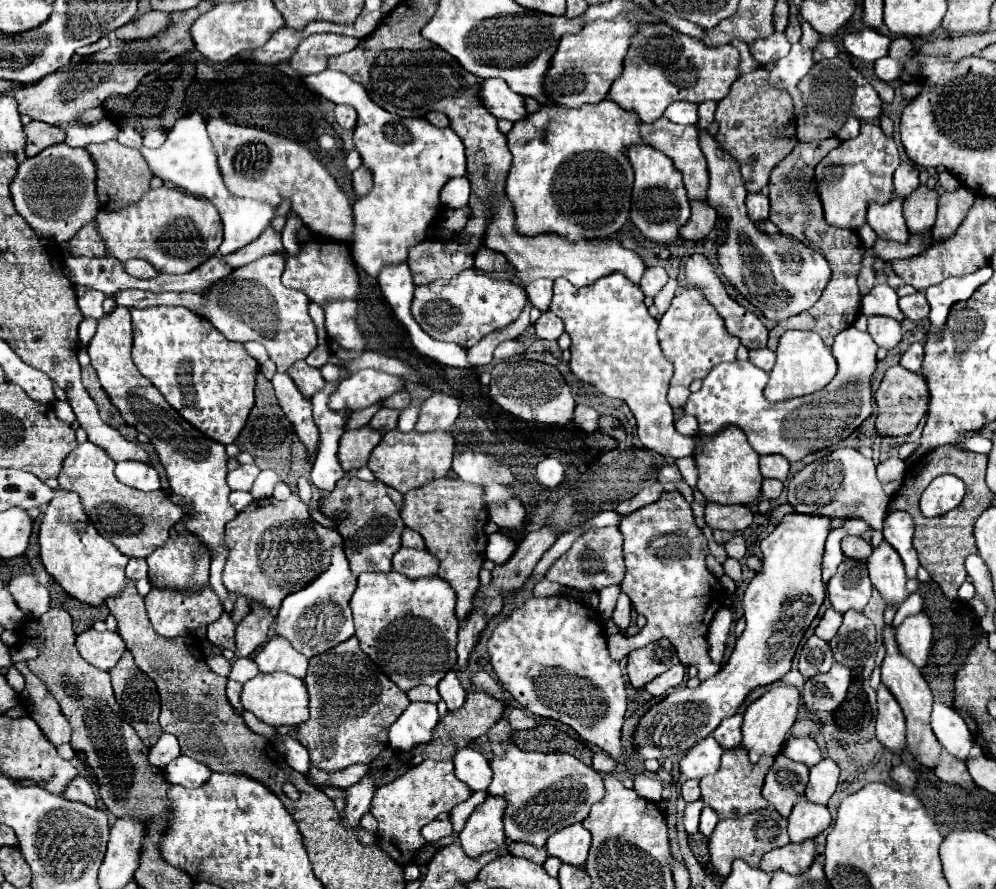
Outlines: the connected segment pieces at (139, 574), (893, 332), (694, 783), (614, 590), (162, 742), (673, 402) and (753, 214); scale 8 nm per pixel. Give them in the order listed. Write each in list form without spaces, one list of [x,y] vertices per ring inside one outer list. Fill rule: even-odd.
[[[130,558],[128,566],[126,566],[126,578],[136,582],[136,580],[148,576],[146,570],[148,570],[148,568],[146,568],[146,560],[142,560],[142,558]]]
[[[870,316],[868,318],[868,334],[874,338],[874,342],[880,348],[894,348],[900,338],[902,338],[902,330],[900,330],[900,322],[886,318],[886,316]]]
[[[686,780],[682,784],[682,798],[686,802],[694,802],[694,800],[700,800],[700,786],[698,786],[698,780]]]
[[[610,586],[610,588],[604,588],[598,592],[600,596],[600,604],[598,604],[598,612],[600,612],[600,618],[602,620],[610,620],[612,616],[612,610],[616,606],[616,600],[620,596],[620,586]]]
[[[164,732],[158,738],[158,742],[150,748],[150,764],[158,766],[158,768],[164,768],[164,764],[172,762],[176,756],[180,756],[178,740],[174,734],[168,734],[168,732]]]
[[[670,386],[668,390],[668,402],[672,408],[682,408],[690,396],[690,390],[686,386]]]
[[[748,194],[746,196],[746,208],[748,208],[748,216],[756,222],[756,220],[768,220],[768,196],[764,194]]]

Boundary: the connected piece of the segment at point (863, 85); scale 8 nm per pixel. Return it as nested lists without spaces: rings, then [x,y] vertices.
[[[832,58],[818,62],[804,80],[800,80],[800,92],[806,102],[806,120],[796,124],[796,136],[800,142],[812,142],[818,138],[828,138],[844,124],[848,116],[856,116],[862,122],[874,120],[882,112],[882,100],[874,86],[850,64],[846,58]]]

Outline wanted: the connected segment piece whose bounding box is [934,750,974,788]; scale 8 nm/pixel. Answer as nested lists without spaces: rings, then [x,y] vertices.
[[[946,750],[940,752],[940,760],[934,768],[936,776],[942,780],[942,782],[950,782],[950,784],[960,784],[962,788],[972,788],[974,782],[966,770],[966,762],[948,754]]]

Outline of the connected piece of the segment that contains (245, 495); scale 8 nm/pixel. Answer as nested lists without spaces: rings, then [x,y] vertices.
[[[232,492],[232,494],[230,494],[230,502],[232,502],[232,506],[234,506],[238,512],[242,512],[252,500],[254,500],[254,498],[252,498],[250,492]]]

